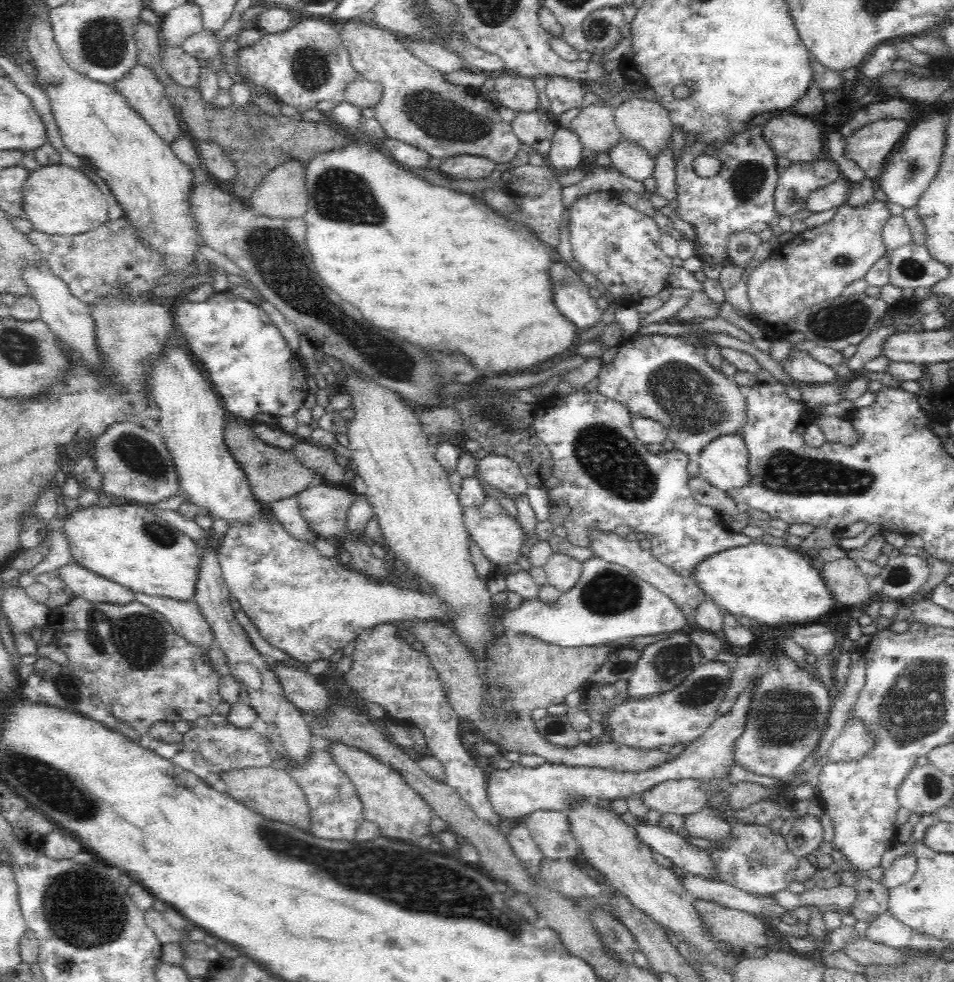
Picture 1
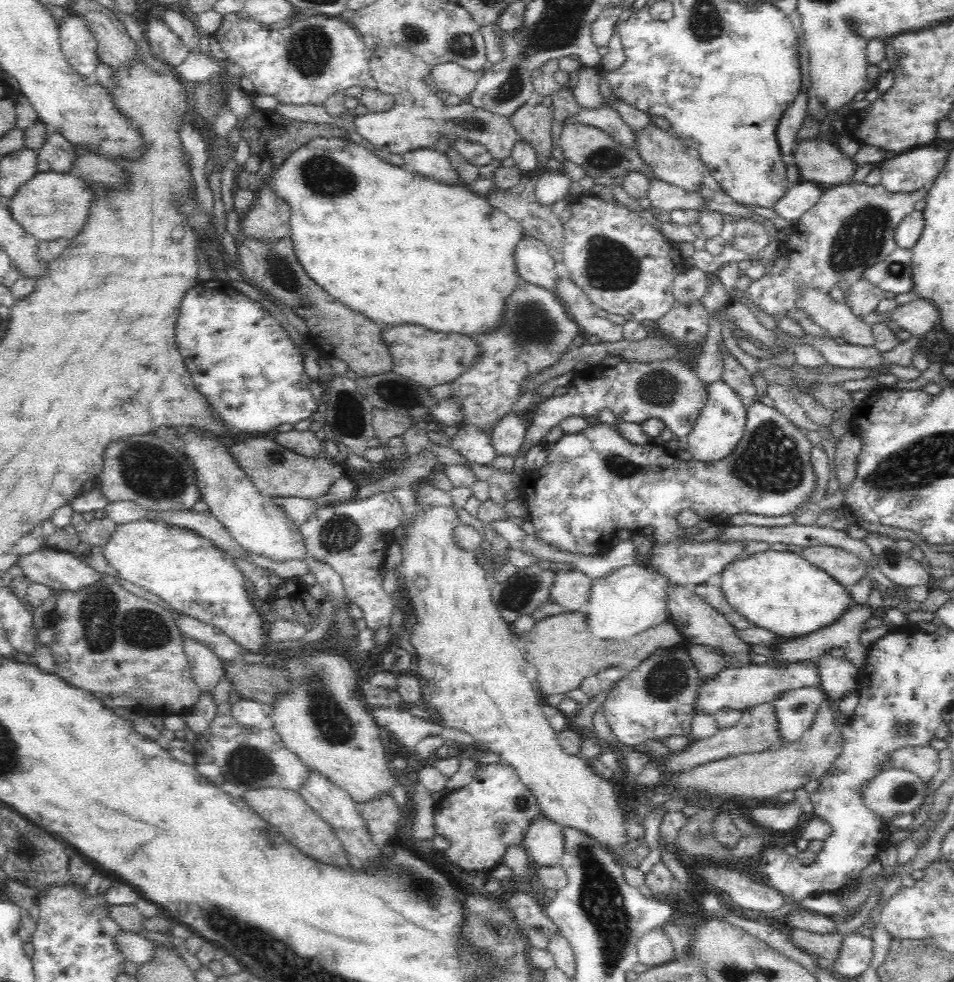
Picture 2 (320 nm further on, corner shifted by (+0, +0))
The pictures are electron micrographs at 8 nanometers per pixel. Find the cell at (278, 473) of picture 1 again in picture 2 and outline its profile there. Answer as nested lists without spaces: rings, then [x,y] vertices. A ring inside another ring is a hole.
[[[264,437],[249,438],[230,446],[229,453],[249,476],[256,490],[264,497],[296,497],[317,499],[323,497],[339,479],[340,469],[330,457],[302,456]]]

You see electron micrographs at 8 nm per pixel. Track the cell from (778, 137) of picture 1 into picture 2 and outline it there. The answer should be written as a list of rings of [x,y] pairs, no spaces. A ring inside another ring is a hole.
[[[815,138],[802,141],[794,150],[792,158],[801,181],[830,187],[854,182],[858,162],[842,153],[841,147]]]

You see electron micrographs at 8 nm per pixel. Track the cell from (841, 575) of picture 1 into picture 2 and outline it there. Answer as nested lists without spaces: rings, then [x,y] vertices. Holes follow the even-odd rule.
[[[825,544],[806,546],[802,552],[802,557],[810,564],[825,570],[842,586],[849,588],[867,576],[862,561],[856,555],[837,546],[826,546]]]

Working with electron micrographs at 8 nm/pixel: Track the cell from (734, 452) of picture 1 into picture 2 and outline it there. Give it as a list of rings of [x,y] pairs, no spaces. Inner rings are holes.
[[[724,381],[713,382],[708,386],[707,392],[705,406],[702,406],[694,426],[686,436],[687,450],[695,460],[718,461],[726,458],[742,438],[747,421],[747,409],[738,394],[735,394]]]

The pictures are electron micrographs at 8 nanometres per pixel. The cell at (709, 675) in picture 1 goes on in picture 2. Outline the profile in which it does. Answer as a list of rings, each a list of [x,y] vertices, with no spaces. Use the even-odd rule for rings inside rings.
[[[800,660],[788,664],[737,664],[728,663],[728,666],[713,679],[702,683],[699,688],[695,712],[716,714],[716,711],[741,710],[752,708],[757,704],[772,703],[775,698],[789,690],[798,687],[821,688],[821,680],[817,667],[817,660]]]

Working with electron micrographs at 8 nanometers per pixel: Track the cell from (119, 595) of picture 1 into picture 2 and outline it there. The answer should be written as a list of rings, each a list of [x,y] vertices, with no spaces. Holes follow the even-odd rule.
[[[42,545],[41,549],[33,553],[19,557],[14,572],[22,574],[31,583],[43,584],[54,592],[70,590],[74,592],[74,590],[84,588],[84,586],[90,586],[96,580],[101,579],[101,574],[95,569],[92,569],[88,563],[76,557],[74,552],[58,551],[45,545]]]

